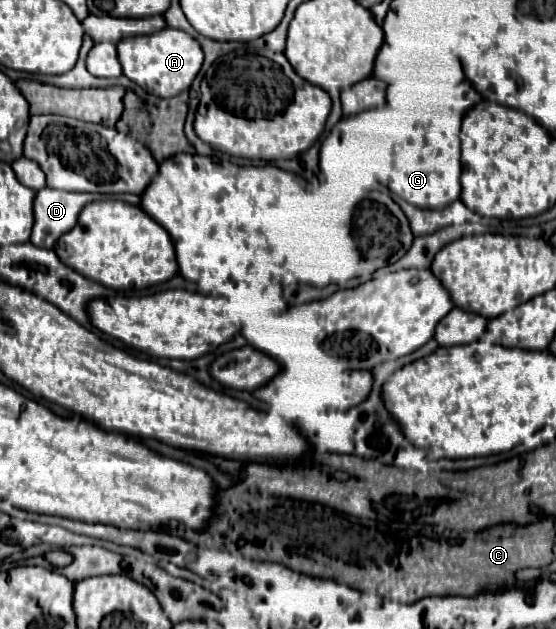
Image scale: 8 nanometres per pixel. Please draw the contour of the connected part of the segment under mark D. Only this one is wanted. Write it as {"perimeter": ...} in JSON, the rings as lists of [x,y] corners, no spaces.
{"perimeter":[[[49,187],[37,191],[31,243],[43,249],[53,249],[55,241],[77,225],[81,209],[97,199],[101,199],[97,193],[69,193]]]}

